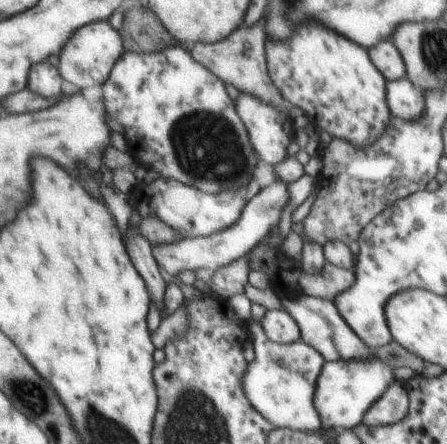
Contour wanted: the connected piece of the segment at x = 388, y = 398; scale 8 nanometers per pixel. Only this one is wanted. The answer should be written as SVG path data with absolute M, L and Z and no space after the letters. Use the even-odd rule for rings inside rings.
M392 382L382 397L367 411L361 424L364 426L389 426L406 417L408 410L408 394L402 384Z

